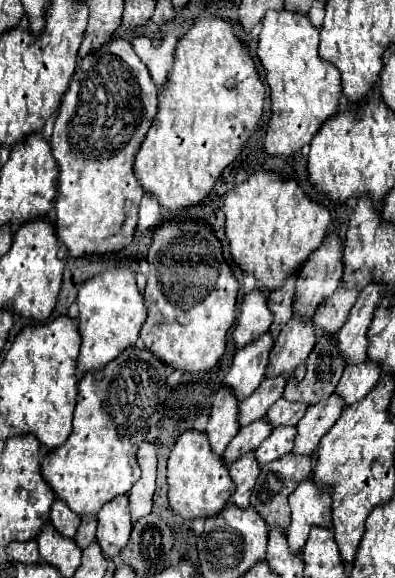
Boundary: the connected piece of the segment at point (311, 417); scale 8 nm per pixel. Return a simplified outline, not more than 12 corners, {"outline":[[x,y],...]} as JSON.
{"outline":[[340,394],[308,406],[292,452],[310,456],[340,418]]}

